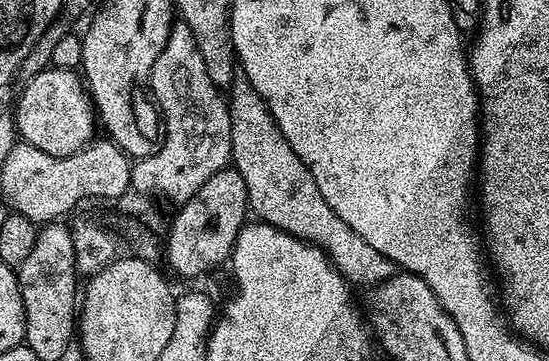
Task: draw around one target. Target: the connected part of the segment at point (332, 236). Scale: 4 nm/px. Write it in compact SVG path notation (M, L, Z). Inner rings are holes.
M245 76L235 77L233 86L228 90L228 105L230 108L230 161L233 169L244 176L244 188L248 192L248 206L251 211L254 210L261 221L272 224L284 232L288 232L297 238L303 238L306 242L311 242L313 246L319 246L330 258L330 262L341 272L343 278L355 287L366 286L373 288L379 286L384 280L388 280L396 273L396 267L388 256L376 252L368 240L363 240L361 236L356 236L332 208L328 208L324 196L320 196L320 188L316 188L316 180L312 180L312 172L292 152L292 144L284 140L276 120L268 112L266 102L250 86L250 82Z

